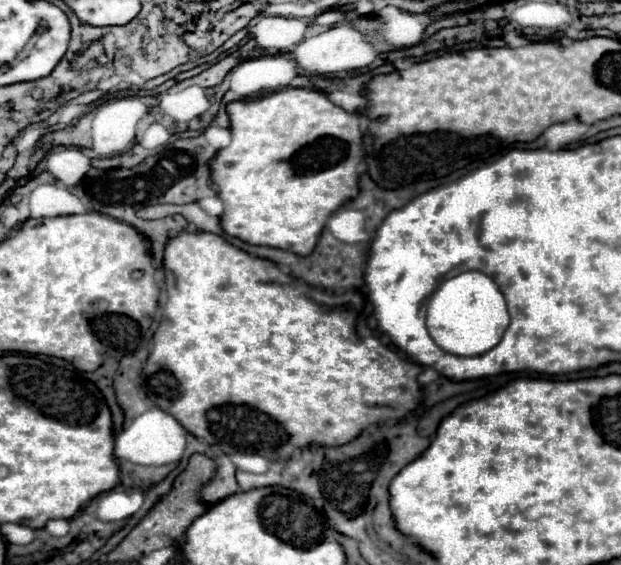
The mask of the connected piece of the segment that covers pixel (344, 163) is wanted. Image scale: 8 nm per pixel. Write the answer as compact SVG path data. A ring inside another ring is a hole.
M284 88L278 92L268 92L260 98L252 98L252 100L244 100L244 102L232 102L228 104L228 114L230 114L230 122L232 122L232 142L228 148L220 150L218 156L214 158L214 164L210 164L212 168L212 176L214 176L214 184L218 184L220 188L220 200L224 202L224 214L220 218L222 228L228 236L240 238L248 244L258 244L258 246L272 246L272 248L282 248L288 250L296 256L310 256L320 234L322 228L326 226L330 214L340 208L344 202L352 200L358 196L360 186L358 186L358 174L356 174L356 164L364 160L364 150L362 150L362 132L358 128L360 124L360 116L356 112L346 112L340 106L336 106L334 102L330 102L330 98L314 88Z

